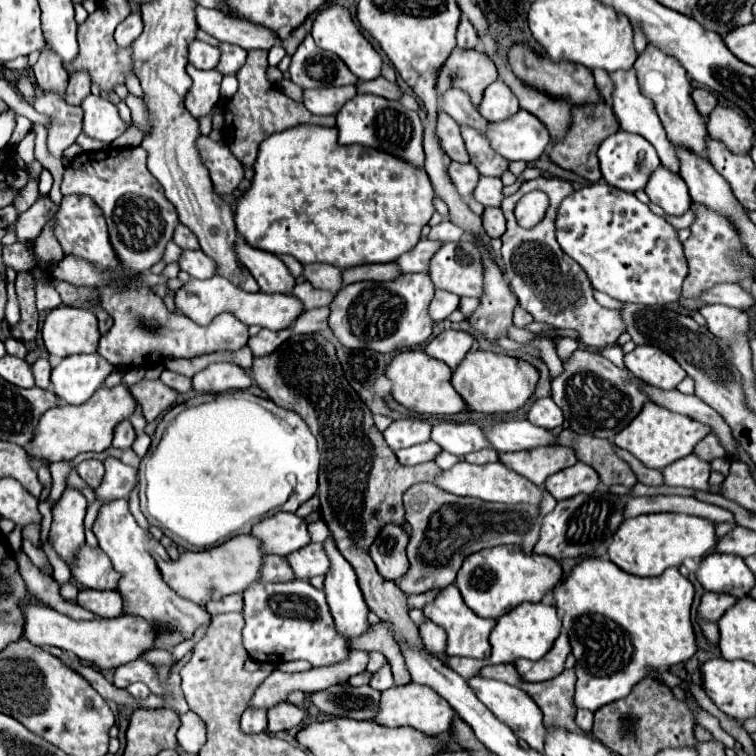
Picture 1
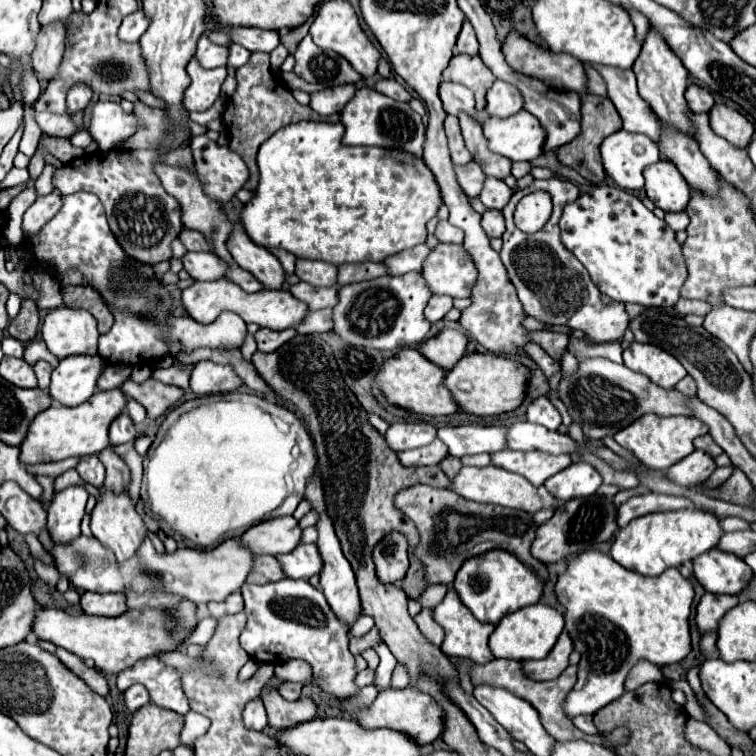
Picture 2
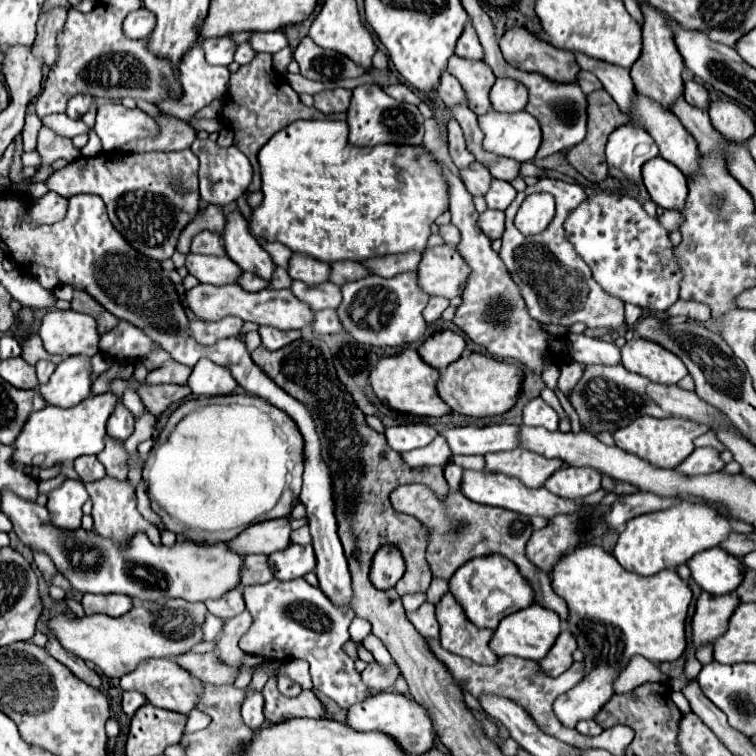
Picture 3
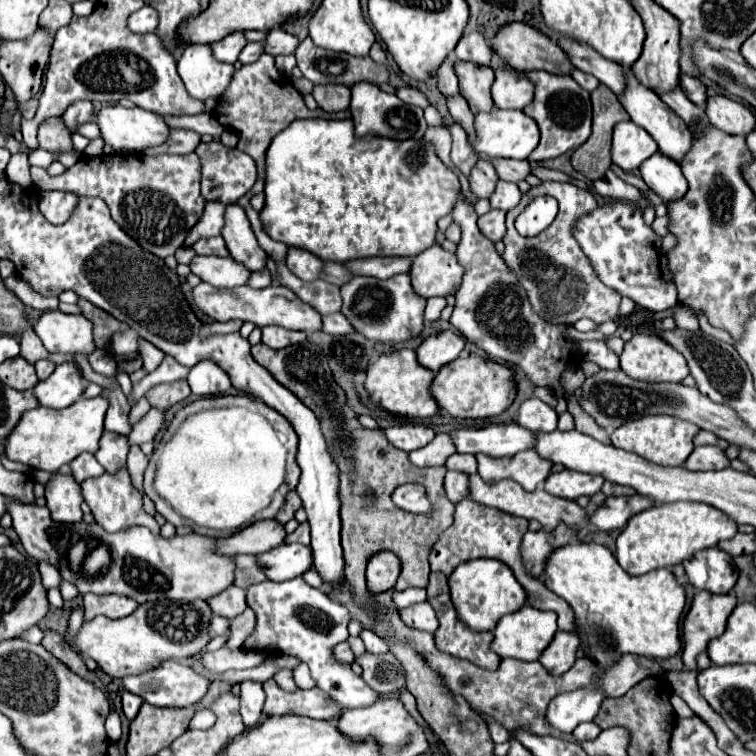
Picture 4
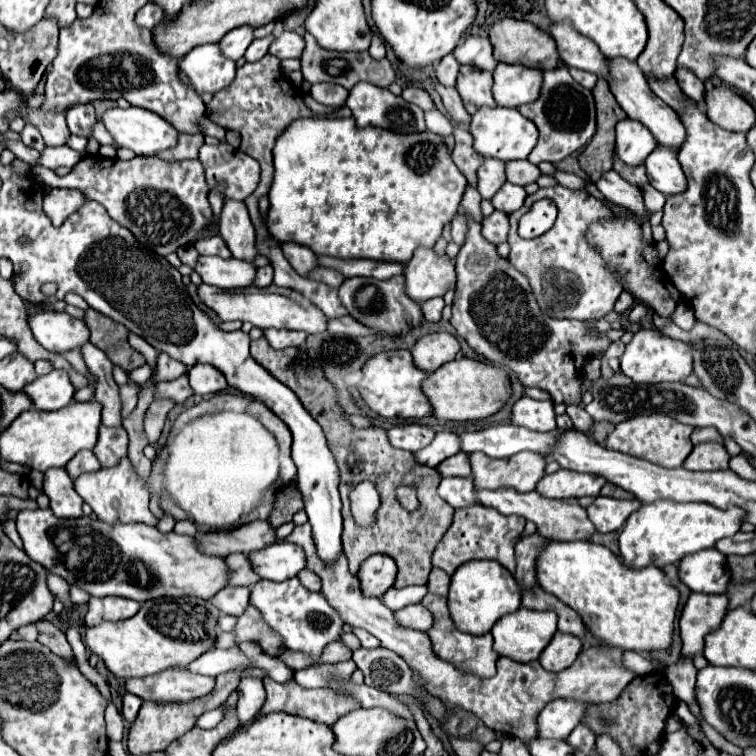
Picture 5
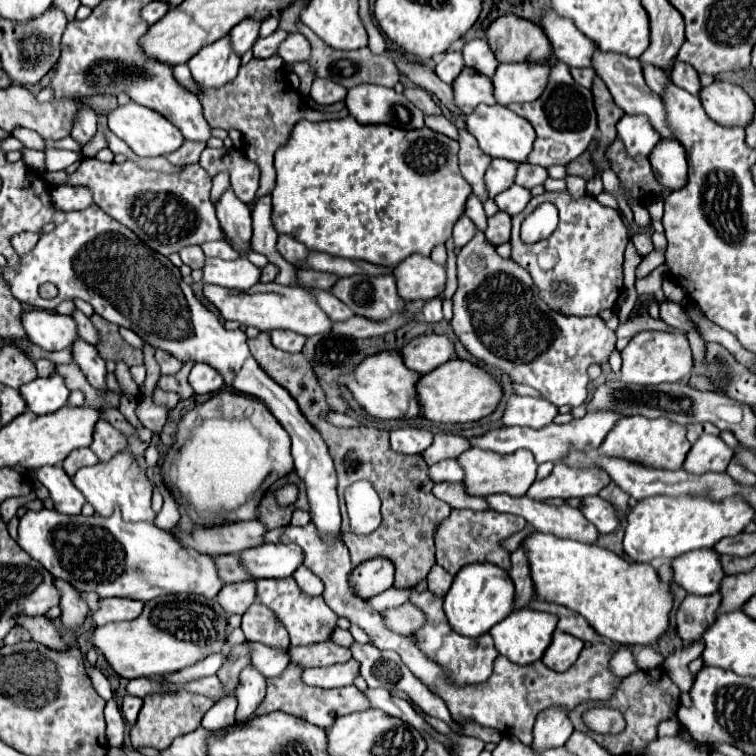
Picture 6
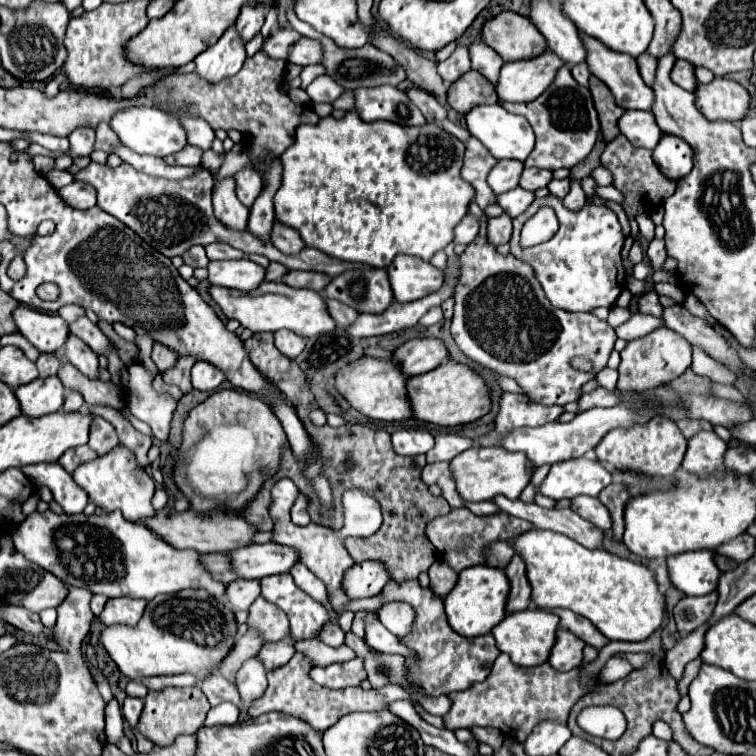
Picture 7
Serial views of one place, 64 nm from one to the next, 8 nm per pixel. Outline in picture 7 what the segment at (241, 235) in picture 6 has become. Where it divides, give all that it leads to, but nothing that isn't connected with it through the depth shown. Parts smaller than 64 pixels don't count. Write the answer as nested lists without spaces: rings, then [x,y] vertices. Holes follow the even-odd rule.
[[[232,176],[214,182],[214,188],[212,188],[214,214],[226,226],[244,230],[248,226],[248,208],[244,208],[244,204],[236,198],[234,188],[236,188],[236,182]]]

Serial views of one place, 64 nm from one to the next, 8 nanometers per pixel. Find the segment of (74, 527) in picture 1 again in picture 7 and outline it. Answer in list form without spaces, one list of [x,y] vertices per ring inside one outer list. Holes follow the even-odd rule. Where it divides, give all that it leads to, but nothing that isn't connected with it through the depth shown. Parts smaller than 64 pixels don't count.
[[[58,462],[24,466],[22,472],[32,478],[38,486],[50,488],[54,500],[64,508],[66,514],[80,514],[88,504],[88,494],[80,488],[72,474],[68,474]]]

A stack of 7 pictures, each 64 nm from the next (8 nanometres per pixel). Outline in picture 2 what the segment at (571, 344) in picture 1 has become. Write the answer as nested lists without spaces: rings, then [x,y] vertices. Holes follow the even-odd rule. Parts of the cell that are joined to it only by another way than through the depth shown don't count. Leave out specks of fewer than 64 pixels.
[[[568,349],[563,353],[560,364],[562,367],[562,378],[567,377],[577,371],[578,361]]]

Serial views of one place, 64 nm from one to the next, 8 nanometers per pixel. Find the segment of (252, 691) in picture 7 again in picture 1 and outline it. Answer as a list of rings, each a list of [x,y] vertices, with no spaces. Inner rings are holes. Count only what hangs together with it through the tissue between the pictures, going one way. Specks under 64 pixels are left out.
[[[246,708],[242,714],[244,732],[264,732],[266,730],[266,710],[264,708]]]

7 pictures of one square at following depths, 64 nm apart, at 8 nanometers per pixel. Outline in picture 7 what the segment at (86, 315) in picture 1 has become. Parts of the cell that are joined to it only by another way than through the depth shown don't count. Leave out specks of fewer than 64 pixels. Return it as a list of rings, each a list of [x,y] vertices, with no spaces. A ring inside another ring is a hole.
[[[24,304],[14,310],[14,322],[18,332],[40,352],[56,352],[70,334],[68,324],[58,314],[46,314]]]

